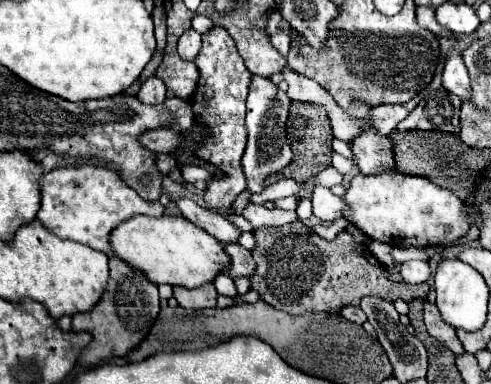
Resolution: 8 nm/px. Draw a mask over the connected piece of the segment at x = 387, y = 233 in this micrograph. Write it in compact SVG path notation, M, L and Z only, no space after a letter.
M384 172L378 176L356 174L344 200L350 206L348 220L366 236L398 248L452 246L470 230L464 202L446 188L436 186L428 178L406 176L400 172Z

